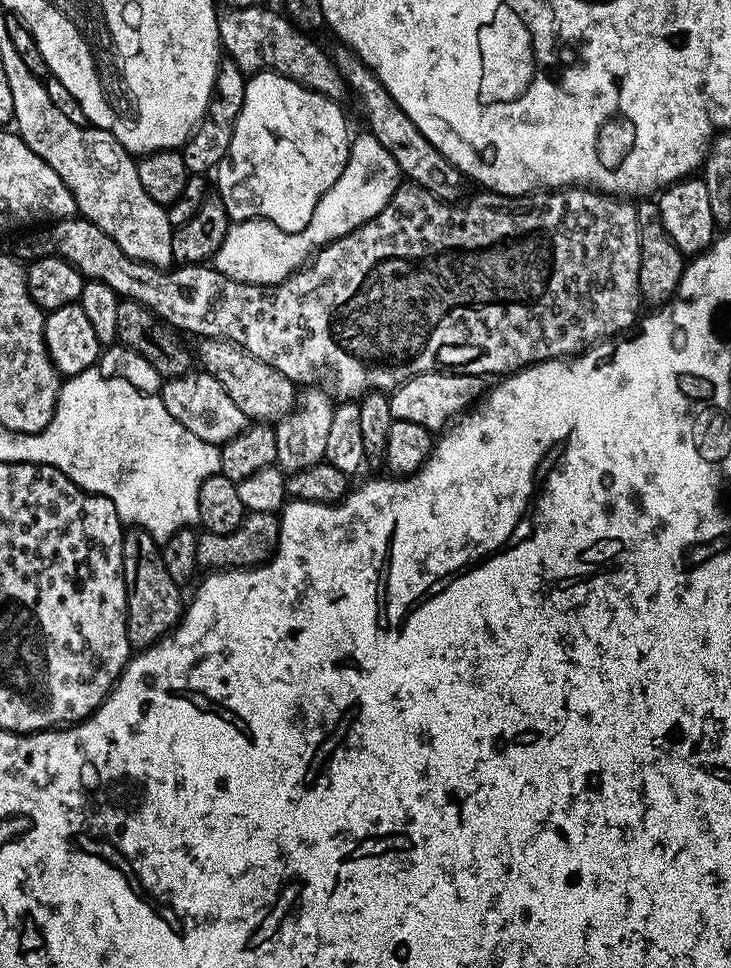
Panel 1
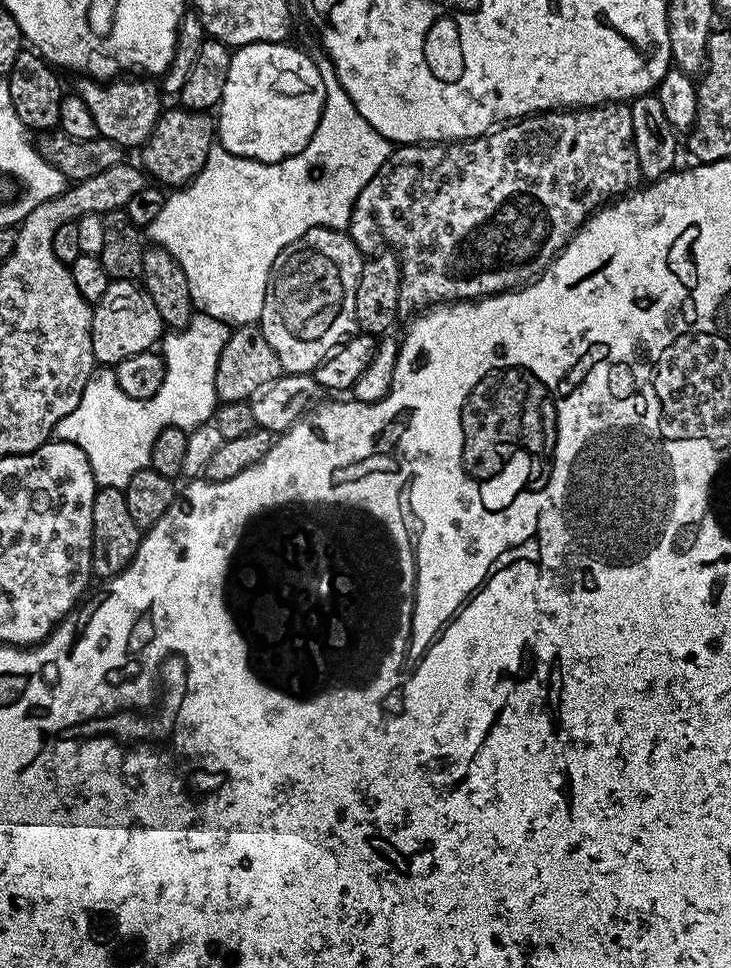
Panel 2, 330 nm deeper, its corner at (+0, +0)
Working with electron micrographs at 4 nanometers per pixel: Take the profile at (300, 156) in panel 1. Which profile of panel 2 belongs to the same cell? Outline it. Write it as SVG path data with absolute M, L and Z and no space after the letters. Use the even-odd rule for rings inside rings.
M288 42L278 44L247 44L232 52L230 70L226 74L226 90L222 90L222 98L218 105L220 116L218 115L218 119L216 120L218 143L226 150L230 150L230 154L241 156L242 158L250 158L258 162L266 162L267 164L277 164L294 154L298 154L308 145L310 138L314 138L314 130L318 126L320 115L324 109L324 83L322 82L322 74L320 73L320 64L317 61L312 61L302 49L291 48L290 45L291 43Z

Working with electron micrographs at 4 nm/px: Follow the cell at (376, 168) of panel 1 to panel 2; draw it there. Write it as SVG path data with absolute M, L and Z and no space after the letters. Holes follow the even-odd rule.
M331 62L321 63L320 73L324 83L324 109L320 115L318 126L314 130L314 138L310 138L310 142L302 151L277 164L267 164L266 162L258 162L257 160L230 154L230 150L226 150L217 142L212 145L210 154L206 154L206 166L202 166L202 170L189 184L169 191L165 195L164 205L160 213L158 213L158 218L154 218L154 222L150 222L147 226L147 239L153 245L165 248L178 262L178 266L182 266L182 274L186 274L186 282L190 286L193 305L199 311L218 318L229 326L256 324L259 321L262 314L262 302L266 302L266 286L268 285L268 275L274 266L274 258L278 258L278 254L283 248L290 246L290 242L302 238L302 234L306 234L312 228L347 229L348 224L352 221L352 211L358 194L362 194L366 182L370 182L370 178L374 178L374 174L378 174L378 170L389 158L390 141L382 134L378 134L378 130L374 130L374 126L370 126L370 122L366 122L366 118L362 118L362 114L358 114L358 106L354 106L354 102L350 102L350 94L346 94L342 82L337 78L335 66Z

